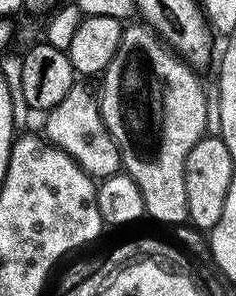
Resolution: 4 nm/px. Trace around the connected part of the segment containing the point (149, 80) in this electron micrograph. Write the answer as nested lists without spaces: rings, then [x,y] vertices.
[[[141,21],[134,27],[126,26],[121,33],[119,49],[100,76],[99,102],[105,128],[115,141],[121,154],[124,174],[135,181],[139,193],[143,193],[145,214],[157,223],[185,223],[189,217],[187,209],[187,153],[195,149],[201,139],[206,138],[205,122],[211,119],[211,103],[205,100],[205,87],[198,73],[168,45],[151,27]]]

